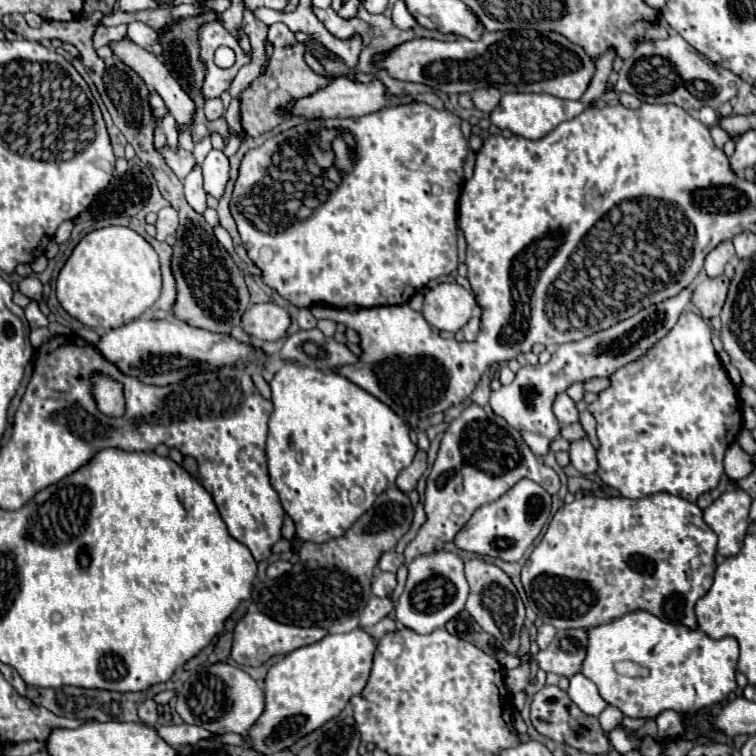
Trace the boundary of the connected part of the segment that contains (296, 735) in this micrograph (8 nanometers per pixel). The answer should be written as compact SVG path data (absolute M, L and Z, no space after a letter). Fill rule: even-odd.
M356 627L342 635L328 633L318 643L300 647L274 663L264 681L266 709L250 731L252 747L262 755L272 755L338 717L346 703L366 687L374 651L376 639L366 629Z

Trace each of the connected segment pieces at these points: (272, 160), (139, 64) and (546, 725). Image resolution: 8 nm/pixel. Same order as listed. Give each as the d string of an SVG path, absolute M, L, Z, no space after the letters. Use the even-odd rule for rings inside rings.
M408 103L400 107L386 107L384 111L376 111L370 115L364 115L360 119L316 119L308 121L304 125L294 127L292 131L280 133L266 141L258 149L250 149L240 165L240 177L234 185L230 211L238 223L240 237L244 241L244 247L248 251L248 257L262 269L262 279L266 285L270 285L274 291L278 291L284 299L294 303L296 307L310 307L310 305L330 305L330 307L378 307L378 305L400 305L408 303L414 293L418 293L422 287L428 285L428 281L450 275L458 267L458 249L456 249L456 231L458 231L458 197L464 183L462 163L468 153L468 143L460 131L460 119L452 115L450 111L436 111L434 107L426 103ZM294 149L328 149L328 151L294 151ZM336 149L344 151L344 171L328 169L322 171L318 167L316 157L332 157L336 155Z
M116 41L112 43L112 49L124 63L128 63L128 67L132 67L144 79L150 89L154 89L164 99L164 103L168 103L176 125L188 131L196 113L196 103L170 75L164 61L132 41Z
M544 687L540 691L536 691L534 699L532 699L532 707L530 707L530 719L534 723L534 727L554 739L556 743L568 743L580 751L586 751L586 753L592 753L592 755L598 755L598 753L606 753L608 751L608 739L606 739L606 733L602 731L600 723L596 717L588 717L584 715L568 697L566 691L558 689L558 687Z

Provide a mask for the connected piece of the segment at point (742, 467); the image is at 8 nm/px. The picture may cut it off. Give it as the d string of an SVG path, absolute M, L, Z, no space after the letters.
M732 443L732 447L728 447L726 455L724 455L724 473L728 475L728 479L738 481L742 477L746 477L750 471L754 469L750 455L744 453L738 443Z

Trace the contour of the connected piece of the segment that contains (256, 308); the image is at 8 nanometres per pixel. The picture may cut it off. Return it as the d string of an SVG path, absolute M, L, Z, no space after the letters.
M276 303L252 305L242 319L244 331L260 341L278 341L286 337L290 323L290 313Z

